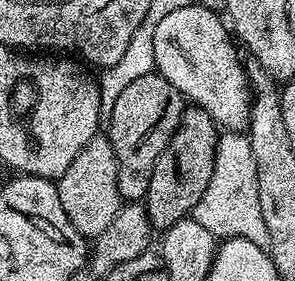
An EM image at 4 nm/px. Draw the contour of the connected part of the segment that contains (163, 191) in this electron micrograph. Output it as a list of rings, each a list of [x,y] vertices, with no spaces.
[[[195,107],[185,108],[174,135],[154,163],[150,187],[142,202],[153,230],[163,231],[174,227],[174,223],[185,220],[195,210],[198,199],[202,199],[202,191],[210,187],[210,175],[214,175],[217,140],[216,121],[210,119],[206,111]]]

